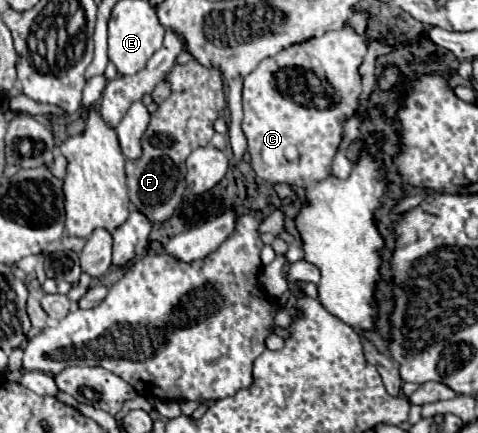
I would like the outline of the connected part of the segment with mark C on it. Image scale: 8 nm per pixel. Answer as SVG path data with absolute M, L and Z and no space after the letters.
M343 26L339 30L325 32L319 38L309 38L307 42L289 46L287 50L275 54L275 58L265 58L249 76L243 80L243 132L247 138L247 152L251 156L251 166L259 178L271 184L289 184L297 188L307 188L331 174L331 160L341 142L343 122L359 106L361 80L357 68L367 52L361 36L351 28Z

